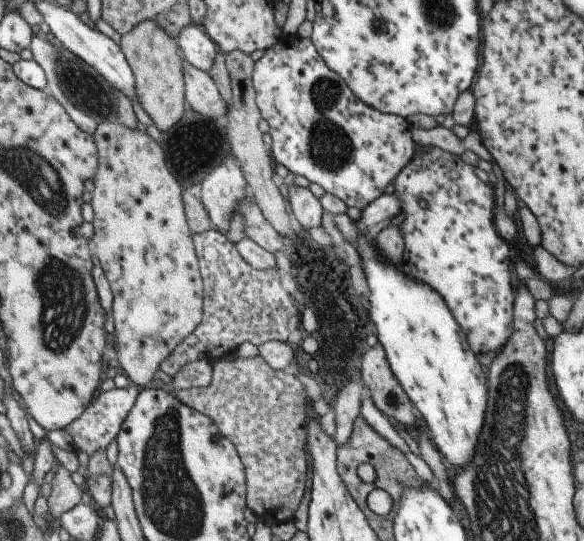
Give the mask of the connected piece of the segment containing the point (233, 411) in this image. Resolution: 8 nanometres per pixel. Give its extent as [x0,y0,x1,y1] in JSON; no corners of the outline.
[173,355,308,525]

